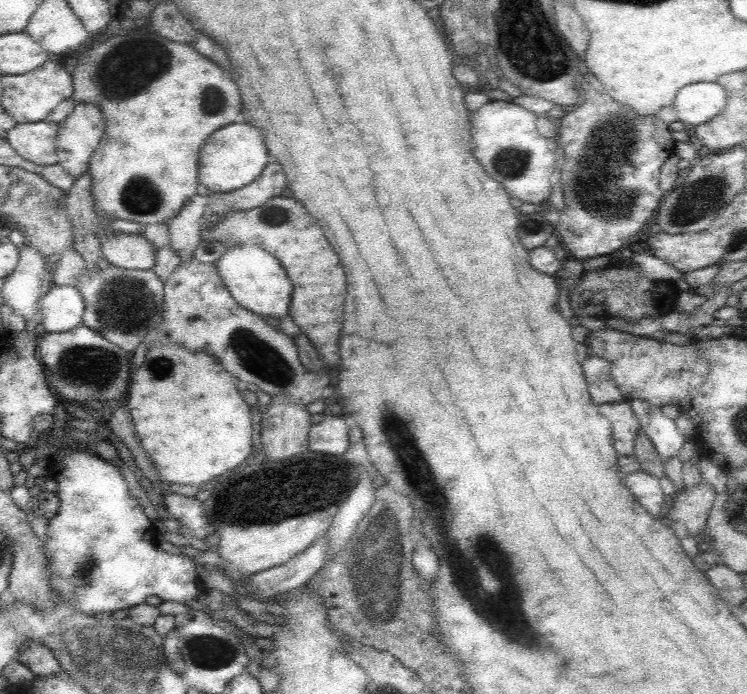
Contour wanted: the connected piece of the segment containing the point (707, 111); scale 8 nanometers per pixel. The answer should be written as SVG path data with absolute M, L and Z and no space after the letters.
M696 82L678 90L673 106L680 116L678 122L698 126L712 120L724 110L730 95L717 82Z

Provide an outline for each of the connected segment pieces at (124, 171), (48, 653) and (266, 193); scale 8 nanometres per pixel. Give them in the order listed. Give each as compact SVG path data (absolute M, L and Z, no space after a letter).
M130 30L128 36L114 36L108 42L98 42L96 46L92 46L84 51L84 58L75 66L72 72L72 88L74 96L72 100L76 103L94 102L98 107L102 108L106 128L100 139L99 145L96 147L90 158L89 170L92 179L92 197L94 197L94 207L99 215L106 215L112 218L124 218L138 222L142 227L148 224L161 223L169 224L170 218L174 218L183 204L192 195L196 194L196 186L199 184L198 160L199 152L204 146L205 140L210 134L218 128L224 128L228 124L236 123L236 118L240 114L242 106L242 97L238 84L234 82L234 78L230 76L230 72L226 72L222 65L214 62L212 59L202 56L200 52L196 52L192 46L188 44L176 44L176 42L164 38L160 34L144 34L144 30Z
M26 642L17 660L27 666L35 677L54 676L61 670L61 664L52 651L39 642Z
M278 162L266 164L258 178L238 190L224 194L214 194L206 206L203 225L212 228L222 215L230 211L247 211L267 204L276 196L281 196L288 187L286 173Z

